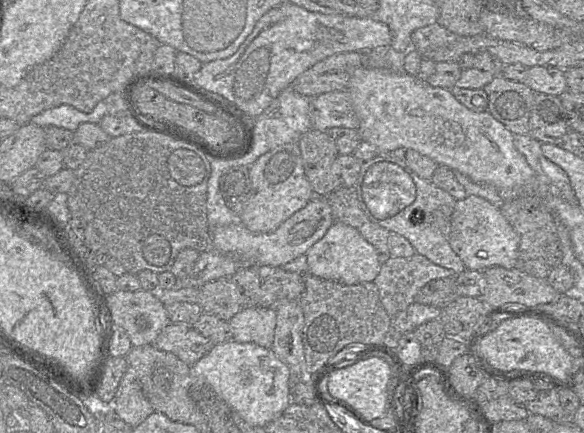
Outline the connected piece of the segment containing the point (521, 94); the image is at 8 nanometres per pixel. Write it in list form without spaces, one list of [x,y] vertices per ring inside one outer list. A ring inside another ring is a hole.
[[[501,75],[483,87],[488,96],[487,111],[514,135],[530,134],[529,118],[534,91],[525,83]]]

